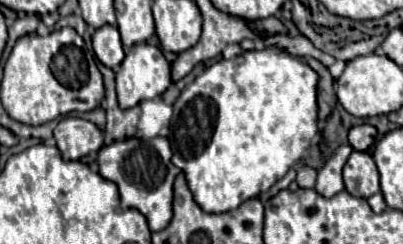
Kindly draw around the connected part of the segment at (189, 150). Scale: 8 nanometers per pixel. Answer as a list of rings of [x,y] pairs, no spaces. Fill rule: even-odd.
[[[267,47],[267,49],[253,49],[253,51],[243,51],[241,55],[233,57],[233,59],[221,59],[215,65],[207,67],[187,89],[183,89],[183,93],[179,95],[179,99],[173,105],[173,117],[171,117],[171,149],[173,149],[173,163],[185,173],[189,189],[193,191],[193,197],[197,201],[197,205],[207,211],[207,213],[223,213],[229,209],[237,209],[243,201],[257,197],[259,193],[269,191],[305,153],[305,149],[311,145],[313,137],[317,135],[317,73],[305,65],[305,61],[301,61],[299,57],[293,57],[289,53],[277,53],[275,49]]]

